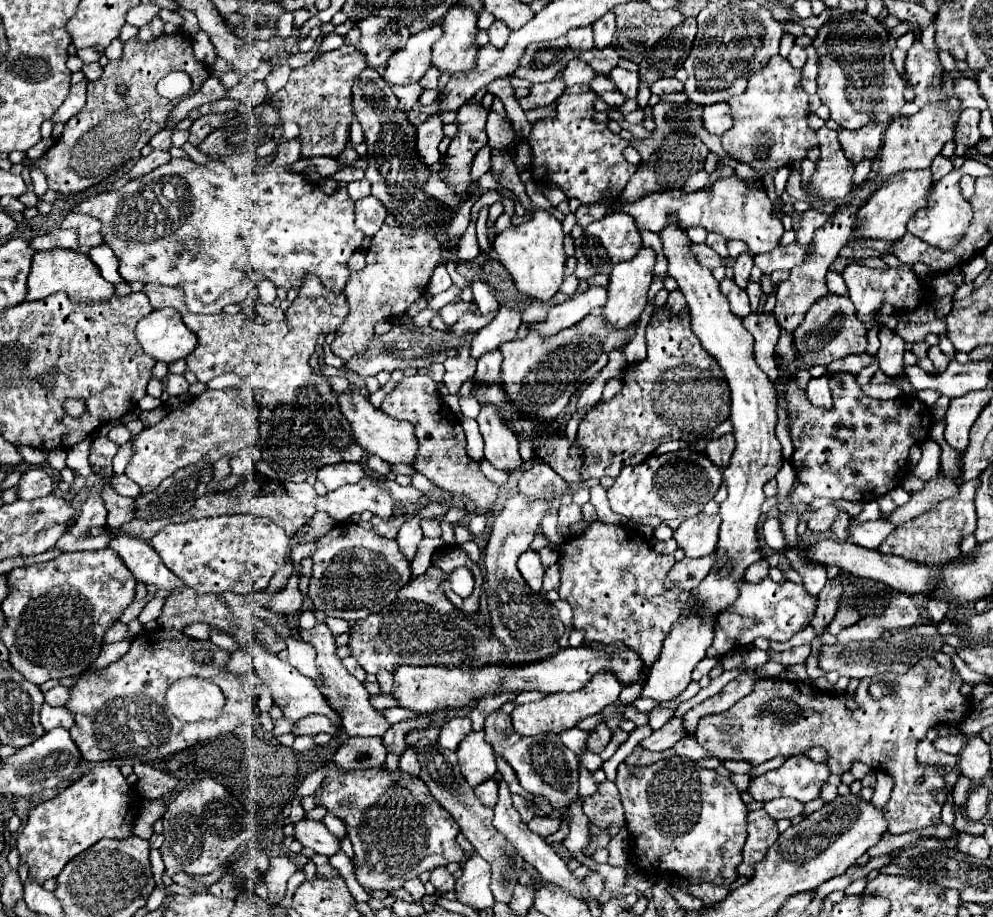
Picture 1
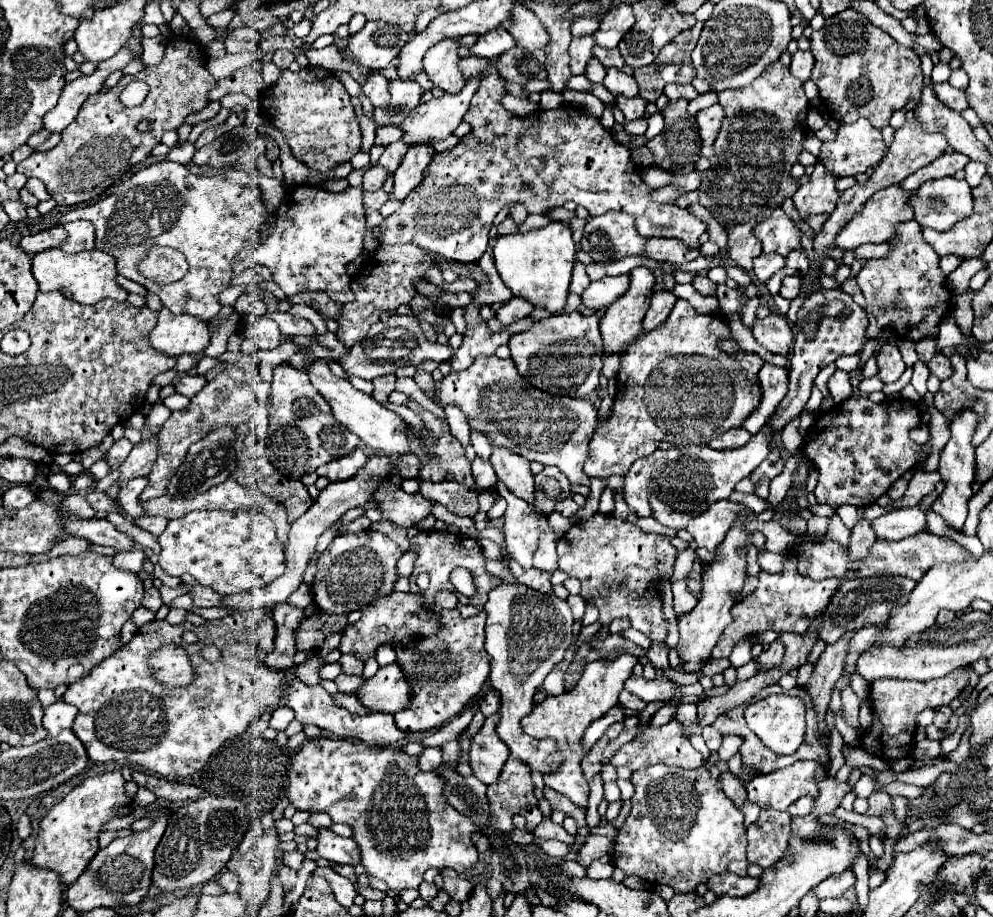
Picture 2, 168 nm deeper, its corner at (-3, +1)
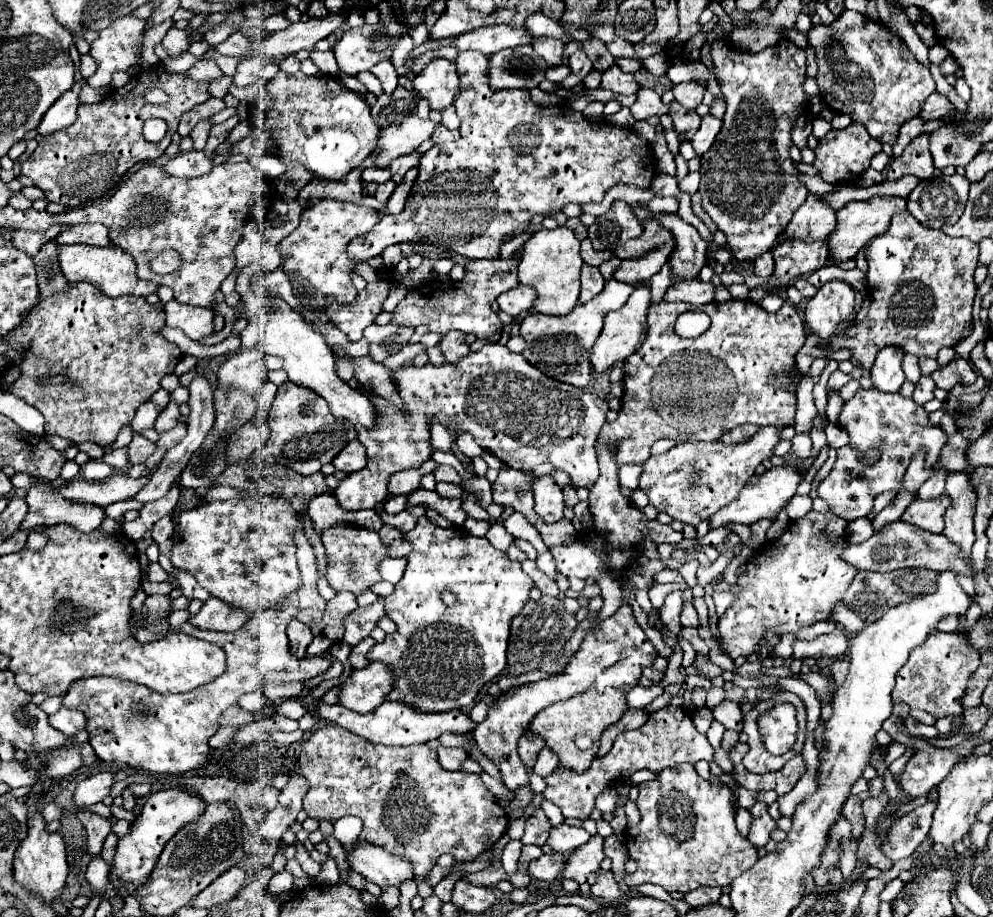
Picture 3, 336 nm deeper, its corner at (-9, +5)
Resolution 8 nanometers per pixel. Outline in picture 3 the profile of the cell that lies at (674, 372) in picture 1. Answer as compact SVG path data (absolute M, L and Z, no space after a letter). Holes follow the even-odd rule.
M727 300L709 302L697 306L711 318L711 326L695 340L681 338L675 334L673 324L679 312L693 310L693 304L685 302L659 302L651 304L647 314L647 336L641 348L623 362L623 398L619 418L601 428L597 442L613 446L615 462L643 464L651 454L651 446L661 438L673 438L679 442L709 440L715 442L721 434L741 424L755 426L793 426L795 424L795 392L775 388L773 378L779 372L795 368L795 354L805 344L807 332L801 316L791 304L783 304L781 310L765 312L757 302L751 300Z

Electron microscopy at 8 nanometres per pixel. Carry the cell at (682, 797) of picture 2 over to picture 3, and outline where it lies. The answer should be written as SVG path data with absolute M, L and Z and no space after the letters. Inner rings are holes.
M679 764L665 768L653 782L639 784L637 806L641 822L625 832L625 846L629 858L639 864L637 872L627 876L627 886L651 882L663 886L667 892L691 892L699 886L729 886L741 872L749 870L757 862L757 850L753 844L735 828L735 802L733 792L719 780L703 780L691 764Z

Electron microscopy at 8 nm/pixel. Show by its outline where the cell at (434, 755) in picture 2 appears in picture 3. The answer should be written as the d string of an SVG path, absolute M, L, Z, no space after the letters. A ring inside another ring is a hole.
M439 746L437 748L437 754L439 754L439 764L445 770L459 770L461 768L461 762L467 758L467 752L461 750L461 748L445 748L445 746Z

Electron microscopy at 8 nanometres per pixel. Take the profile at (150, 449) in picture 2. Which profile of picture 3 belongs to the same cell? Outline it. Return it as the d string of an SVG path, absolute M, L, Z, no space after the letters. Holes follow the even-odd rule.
M177 422L177 426L175 426L173 430L163 432L163 434L159 436L159 440L155 442L155 448L157 448L157 450L159 450L159 448L169 450L169 448L177 446L177 444L185 438L185 432L187 432L187 426L185 426L185 424L181 424L181 422Z

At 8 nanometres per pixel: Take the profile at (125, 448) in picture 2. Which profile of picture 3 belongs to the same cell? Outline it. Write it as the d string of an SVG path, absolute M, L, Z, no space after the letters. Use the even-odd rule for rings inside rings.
M135 434L133 440L127 446L127 458L129 458L131 464L141 464L141 462L145 462L153 454L153 450L155 450L153 442L149 442L147 438Z

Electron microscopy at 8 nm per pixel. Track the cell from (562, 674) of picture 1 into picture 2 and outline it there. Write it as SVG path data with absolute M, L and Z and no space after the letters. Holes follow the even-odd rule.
M397 664L381 666L373 678L367 678L355 692L357 700L371 712L395 714L409 700L409 684Z

